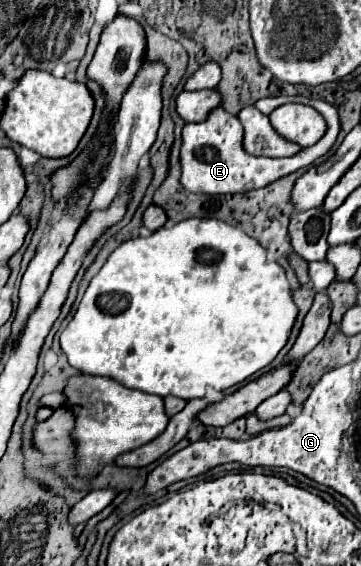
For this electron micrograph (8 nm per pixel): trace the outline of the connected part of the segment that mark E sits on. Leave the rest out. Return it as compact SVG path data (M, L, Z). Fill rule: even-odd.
M287 96L287 102L299 102L317 108L327 120L327 134L313 146L301 150L297 156L291 158L257 158L245 152L243 146L219 142L219 108L213 110L213 116L201 124L185 124L183 128L183 146L181 146L181 186L193 194L235 194L235 192L247 192L265 188L267 184L293 174L299 168L305 168L313 164L317 158L327 154L331 146L335 144L341 124L339 124L339 112L335 106L327 104L325 100L313 100L305 96Z

